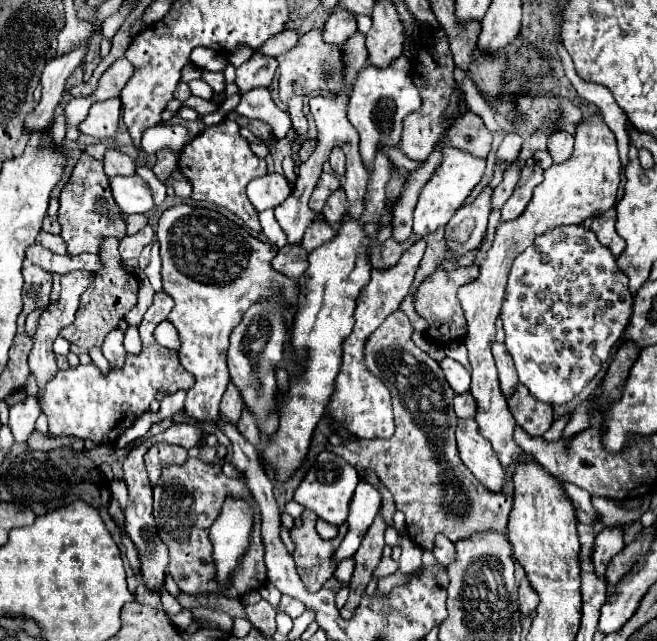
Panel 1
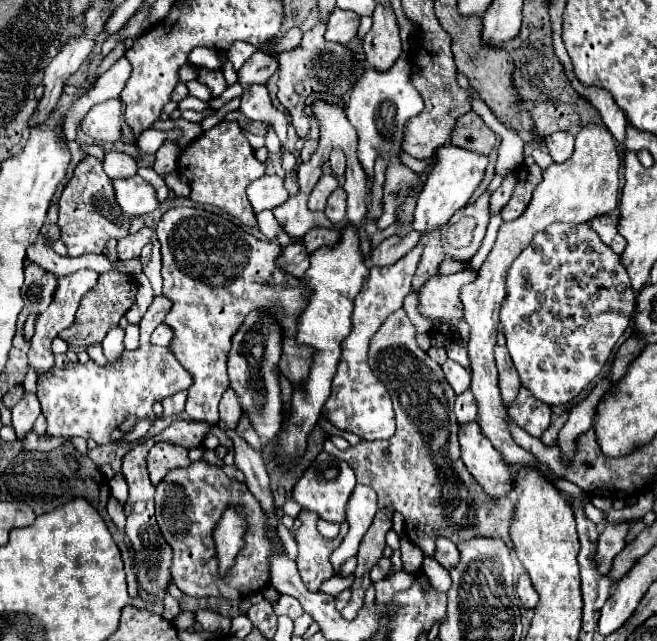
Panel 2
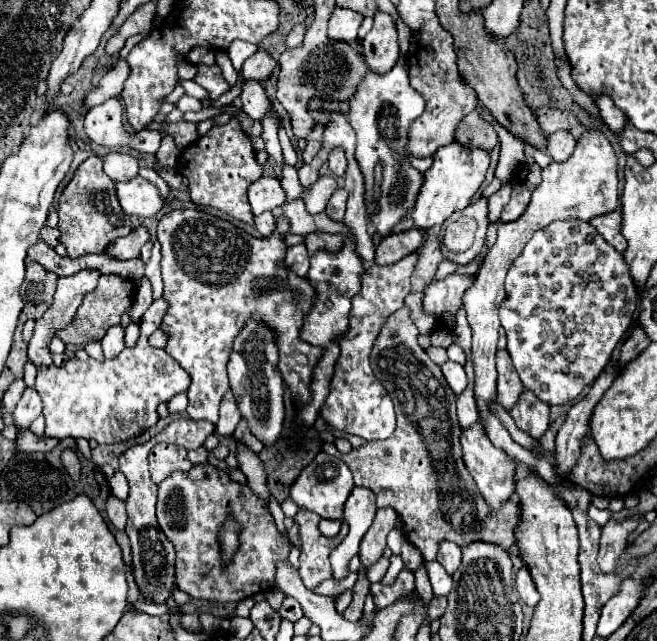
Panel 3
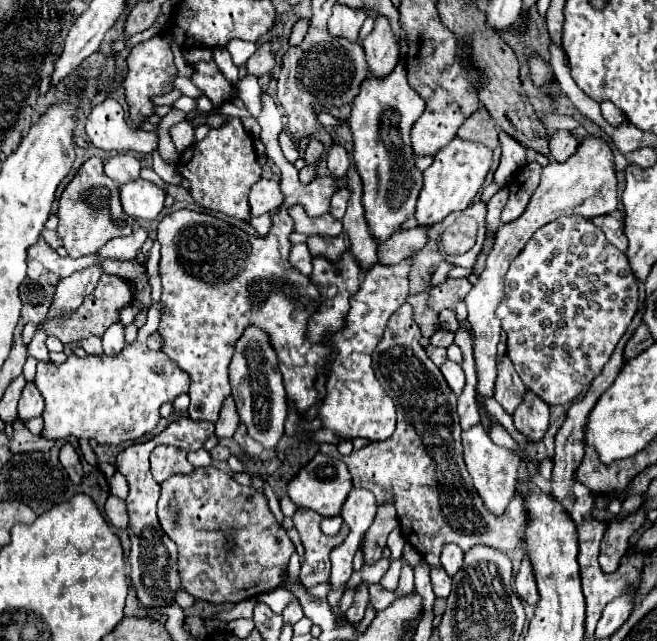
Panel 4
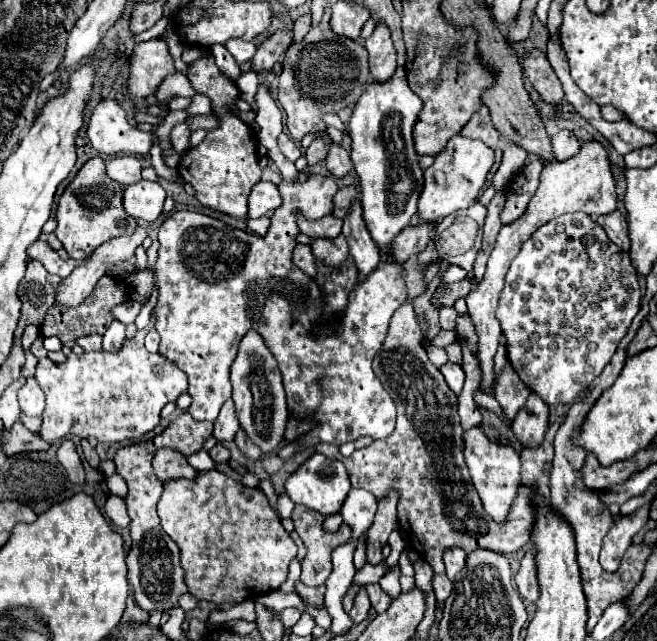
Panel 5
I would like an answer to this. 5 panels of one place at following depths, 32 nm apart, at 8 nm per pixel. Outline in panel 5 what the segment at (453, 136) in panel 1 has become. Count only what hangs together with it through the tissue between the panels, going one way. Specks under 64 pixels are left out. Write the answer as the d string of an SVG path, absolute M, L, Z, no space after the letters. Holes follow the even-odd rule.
M482 106L460 130L460 136L470 140L482 140L492 150L498 148L498 132L494 130L494 124L490 120L490 112L486 112L486 106Z

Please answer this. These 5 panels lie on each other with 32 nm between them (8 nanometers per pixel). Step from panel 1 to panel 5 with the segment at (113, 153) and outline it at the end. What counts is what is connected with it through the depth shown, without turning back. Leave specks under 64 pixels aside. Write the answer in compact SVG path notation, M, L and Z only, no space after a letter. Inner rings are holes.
M114 156L106 160L106 174L122 186L142 180L140 170L142 170L140 160L134 156Z

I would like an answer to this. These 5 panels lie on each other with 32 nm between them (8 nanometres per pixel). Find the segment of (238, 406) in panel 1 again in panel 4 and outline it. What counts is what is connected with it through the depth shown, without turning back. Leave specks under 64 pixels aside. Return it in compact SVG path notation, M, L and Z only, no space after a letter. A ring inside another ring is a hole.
M228 396L220 408L220 418L216 422L216 436L218 438L232 438L240 424L240 416L234 404L234 398Z

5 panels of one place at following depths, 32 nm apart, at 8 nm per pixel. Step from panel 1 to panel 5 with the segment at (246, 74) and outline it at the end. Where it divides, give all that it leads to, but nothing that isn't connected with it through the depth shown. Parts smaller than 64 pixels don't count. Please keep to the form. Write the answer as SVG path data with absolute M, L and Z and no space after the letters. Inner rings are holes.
M284 28L278 30L274 36L270 36L268 40L264 40L256 54L250 58L252 64L252 72L270 72L272 66L282 58L282 54L286 52L286 48L292 42L292 28Z

